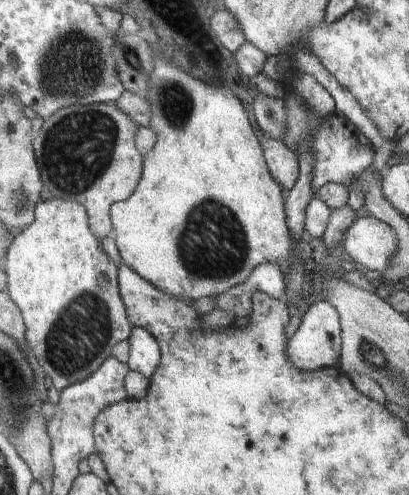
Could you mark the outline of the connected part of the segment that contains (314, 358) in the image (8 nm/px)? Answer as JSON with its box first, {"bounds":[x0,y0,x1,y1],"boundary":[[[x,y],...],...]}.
{"bounds":[285,301,340,371],"boundary":[[[327,301],[312,302],[300,319],[298,329],[285,339],[286,357],[300,371],[314,371],[320,368],[331,368],[338,364],[340,355],[340,324],[337,311]]]}

